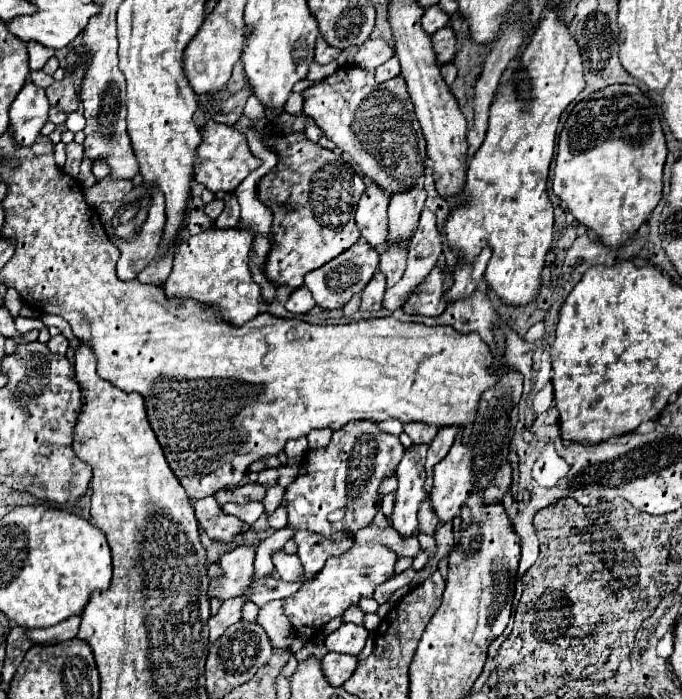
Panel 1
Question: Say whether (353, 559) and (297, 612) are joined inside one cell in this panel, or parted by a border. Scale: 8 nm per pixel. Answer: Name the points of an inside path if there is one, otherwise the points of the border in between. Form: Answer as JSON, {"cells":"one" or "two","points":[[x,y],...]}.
{"cells":"one","points":[[305,598]]}

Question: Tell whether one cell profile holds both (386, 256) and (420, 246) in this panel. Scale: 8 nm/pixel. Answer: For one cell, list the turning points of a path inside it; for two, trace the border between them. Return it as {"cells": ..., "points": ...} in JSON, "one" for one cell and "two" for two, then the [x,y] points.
{"cells":"two","points":[[391,284],[399,282],[400,278],[404,275],[406,269],[406,258],[408,255],[408,244]]}

